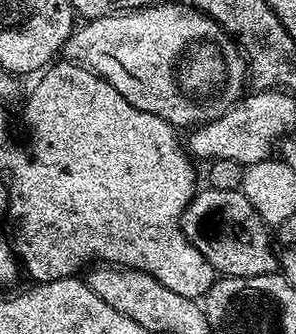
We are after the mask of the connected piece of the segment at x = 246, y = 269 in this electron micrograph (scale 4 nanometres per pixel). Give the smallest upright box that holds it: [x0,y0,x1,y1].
[182,188,280,277]

